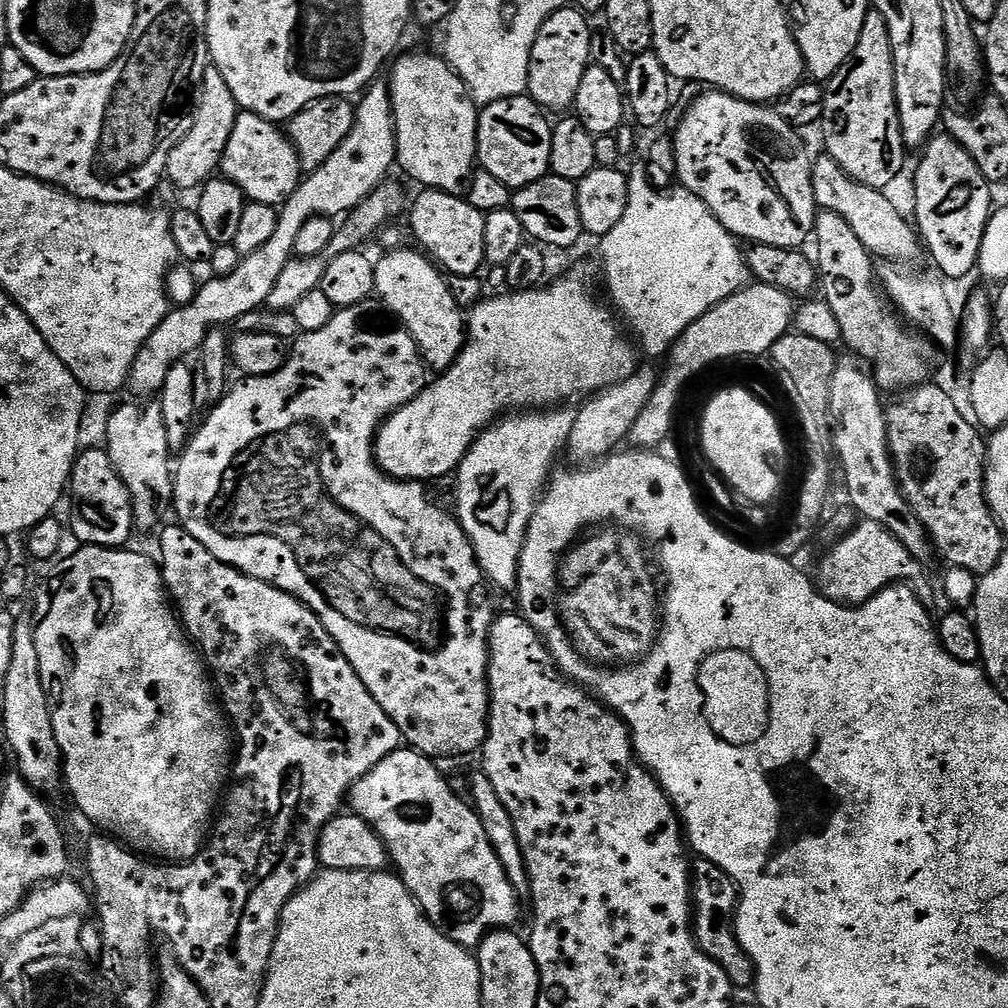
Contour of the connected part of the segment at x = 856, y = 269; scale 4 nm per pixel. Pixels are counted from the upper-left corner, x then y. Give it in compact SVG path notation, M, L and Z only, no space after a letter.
M821 211L816 217L814 244L815 240L814 260L818 265L818 284L822 292L824 288L822 299L825 304L830 306L840 327L839 339L842 344L844 340L845 346L848 347L845 349L863 361L865 365L871 366L870 371L875 379L876 387L881 390L896 387L899 389L901 386L915 386L925 383L929 379L928 371L932 368L933 345L923 335L909 330L895 307L886 299L885 293L878 287L878 272L876 276L875 270L872 269L873 257L862 246L862 242L858 242L858 238L854 234L854 230L850 230L846 218L833 212Z

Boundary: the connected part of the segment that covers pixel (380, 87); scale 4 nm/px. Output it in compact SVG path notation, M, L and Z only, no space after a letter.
M373 82L369 84L359 100L355 105L356 121L350 134L342 142L342 146L338 146L338 150L334 150L334 154L330 154L330 158L326 158L326 162L322 162L322 166L318 166L318 170L307 173L294 190L294 194L290 194L286 203L279 205L278 230L274 230L270 242L266 242L266 246L262 246L262 250L254 250L254 254L243 257L239 266L230 274L216 276L211 278L212 280L206 281L205 284L203 281L197 287L196 297L188 304L173 307L169 311L168 317L158 326L158 330L154 330L154 334L150 334L150 338L146 338L142 350L138 350L138 358L134 360L134 366L128 375L126 388L127 391L130 390L136 395L133 397L155 397L164 389L166 374L170 374L174 365L187 361L189 359L187 356L191 352L193 355L199 349L209 331L219 329L221 326L229 326L228 324L235 325L244 314L250 314L256 309L263 309L267 305L270 290L274 290L274 286L278 283L278 277L282 274L282 269L286 267L286 262L292 260L296 251L294 238L298 238L298 233L302 231L302 226L306 222L317 218L337 218L336 216L340 215L343 217L345 214L353 212L368 195L389 179L388 171L396 164L396 127L392 121L392 99L388 93L387 83Z

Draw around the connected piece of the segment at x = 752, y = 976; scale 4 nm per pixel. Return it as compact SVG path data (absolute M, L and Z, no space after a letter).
M697 859L692 869L692 899L694 935L702 954L726 970L726 978L730 978L733 989L751 989L756 982L756 967L736 937L736 909L740 903L740 890L736 883L730 874L726 874L726 870L722 870L722 866L709 860Z

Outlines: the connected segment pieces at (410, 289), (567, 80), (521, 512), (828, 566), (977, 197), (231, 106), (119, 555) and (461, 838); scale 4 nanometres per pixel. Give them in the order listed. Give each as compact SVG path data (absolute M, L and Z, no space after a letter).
M410 248L385 251L384 257L375 261L375 295L416 339L425 365L439 374L456 361L464 348L466 316L450 290L445 273L423 251L411 252Z
M565 6L544 23L538 30L538 38L530 54L527 95L531 96L541 109L568 108L576 102L578 86L582 74L590 66L592 56L592 28L588 25L589 17L575 6Z
M552 406L547 410L524 410L519 414L508 414L496 421L487 430L481 432L479 438L472 443L472 449L462 458L460 467L454 473L454 481L456 480L456 508L454 507L454 515L460 521L462 530L470 538L472 549L476 555L476 561L480 563L480 568L484 571L484 575L489 585L500 588L515 589L518 582L518 570L520 569L520 555L522 554L522 546L526 538L526 530L530 526L530 518L536 513L536 505L540 503L541 495L550 479L550 473L553 471L552 463L556 460L556 455L562 452L570 438L570 430L574 430L574 418L577 409L572 406Z
M861 519L840 541L829 547L824 554L824 561L820 564L818 591L834 602L849 606L864 604L870 598L878 595L883 588L897 582L910 582L911 588L915 590L916 596L920 600L931 601L932 588L928 585L927 578L924 577L925 565L916 560L914 554L910 554L910 550L906 550L906 546L902 546L902 542L898 542L898 538L894 538L894 534L890 534L890 530L886 530L886 526L882 526L878 522Z
M947 134L933 135L919 156L914 227L927 255L929 252L936 263L935 271L941 277L964 280L971 272L977 271L980 263L982 238L994 211L993 185L989 184L982 170L978 170L974 158L970 158L960 143Z
M209 66L204 72L204 81L200 84L200 91L196 94L196 107L192 114L192 125L186 134L186 138L182 138L182 142L178 142L178 146L174 146L174 150L170 150L170 158L166 169L167 179L172 179L180 188L195 188L208 183L217 175L220 159L226 150L226 142L230 138L230 130L234 130L234 122L238 115L238 105L234 98L234 90L230 90L230 86L226 86L226 78L222 78L222 74L214 66Z
M80 546L77 549L73 556L55 561L56 569L53 570L44 593L36 600L36 609L31 609L30 612L36 625L38 659L42 661L42 686L48 695L48 709L54 722L54 734L64 755L63 770L67 791L72 791L77 806L100 827L97 829L111 834L129 849L148 858L176 856L172 858L180 862L193 860L206 843L214 813L230 780L230 769L234 764L234 744L230 739L229 721L218 703L218 696L214 691L213 681L206 671L205 661L186 635L170 603L159 563L153 557L151 560L140 552L128 552L129 550L124 548Z
M401 746L392 752L386 758L382 758L382 762L378 762L378 766L374 766L374 770L370 770L370 774L366 774L360 781L352 787L350 793L351 811L362 817L365 822L372 827L375 832L382 838L382 842L388 848L389 861L396 864L395 871L398 873L400 880L408 891L412 893L420 909L424 911L424 915L428 917L437 930L442 934L446 934L446 938L450 938L454 942L458 942L463 948L475 950L479 948L485 936L493 930L508 930L513 927L512 924L520 916L520 900L521 897L514 890L514 886L510 882L510 878L506 878L506 870L502 870L502 862L498 858L498 854L494 854L494 846L490 846L490 838L486 838L486 830L482 830L482 822L478 818L478 814L473 810L471 803L463 795L459 796L454 789L448 785L448 780L442 773L436 769L437 761L431 756L423 756L421 752L417 752L408 746Z

